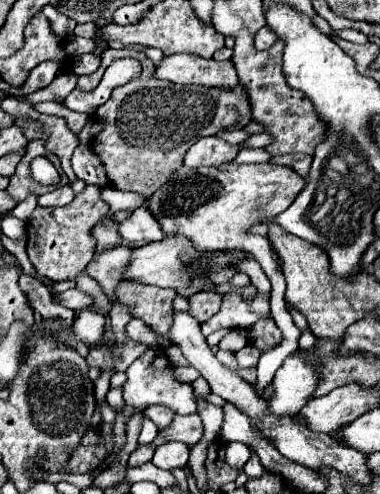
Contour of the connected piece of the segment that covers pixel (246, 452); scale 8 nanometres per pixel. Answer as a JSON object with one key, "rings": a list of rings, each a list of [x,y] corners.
{"rings":[[[229,442],[227,444],[225,461],[231,468],[241,470],[250,457],[250,448],[240,442]]]}

